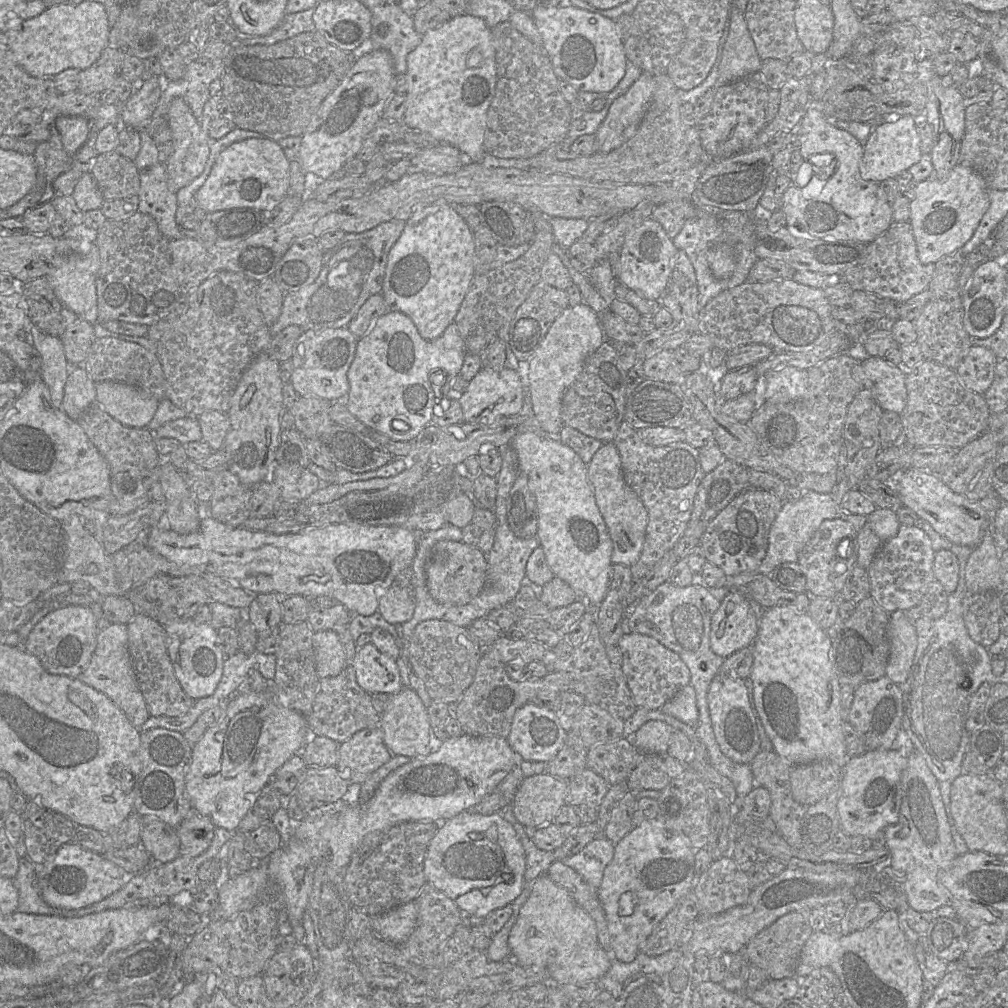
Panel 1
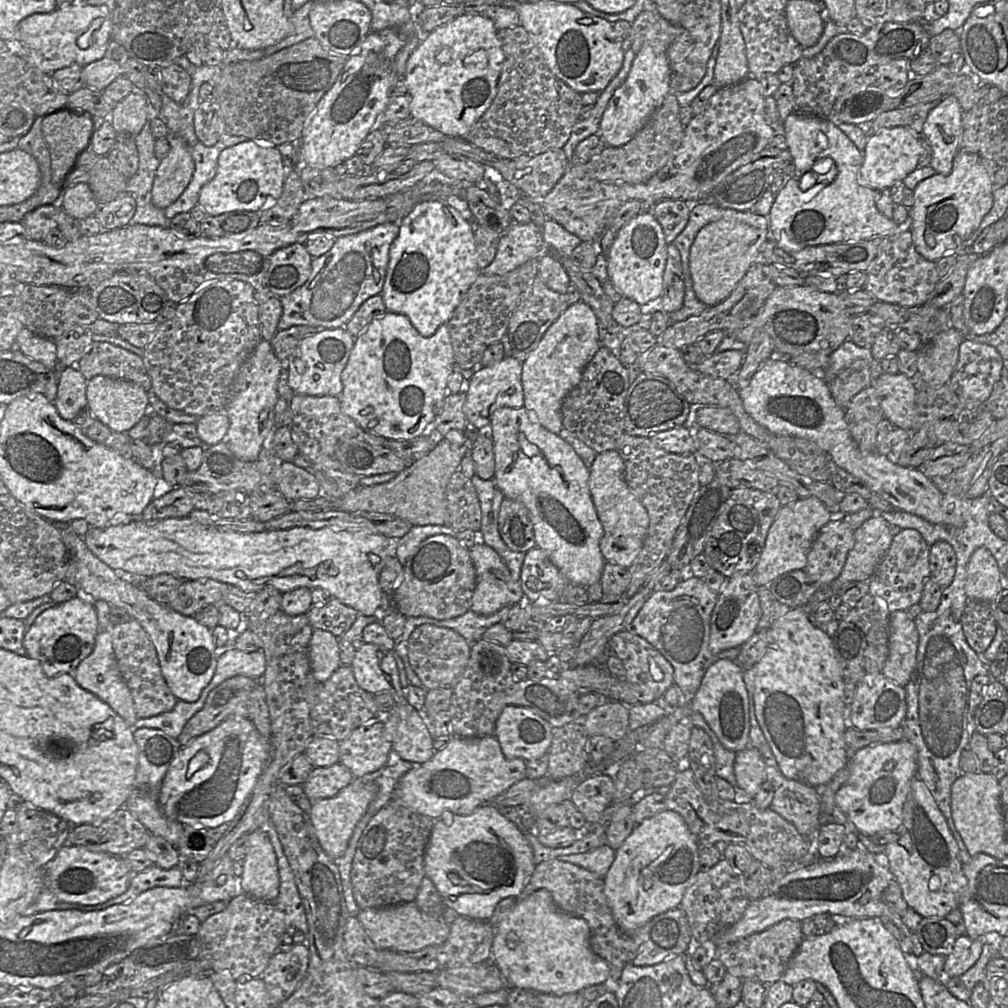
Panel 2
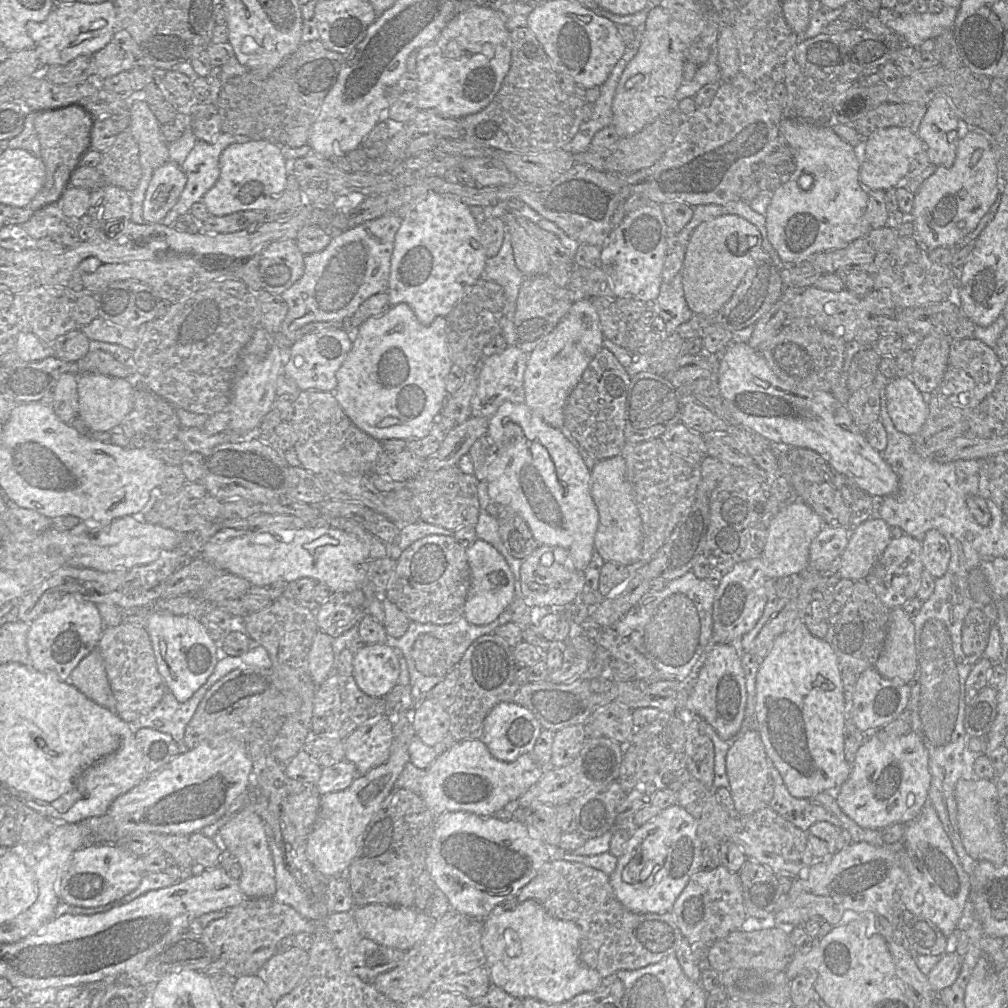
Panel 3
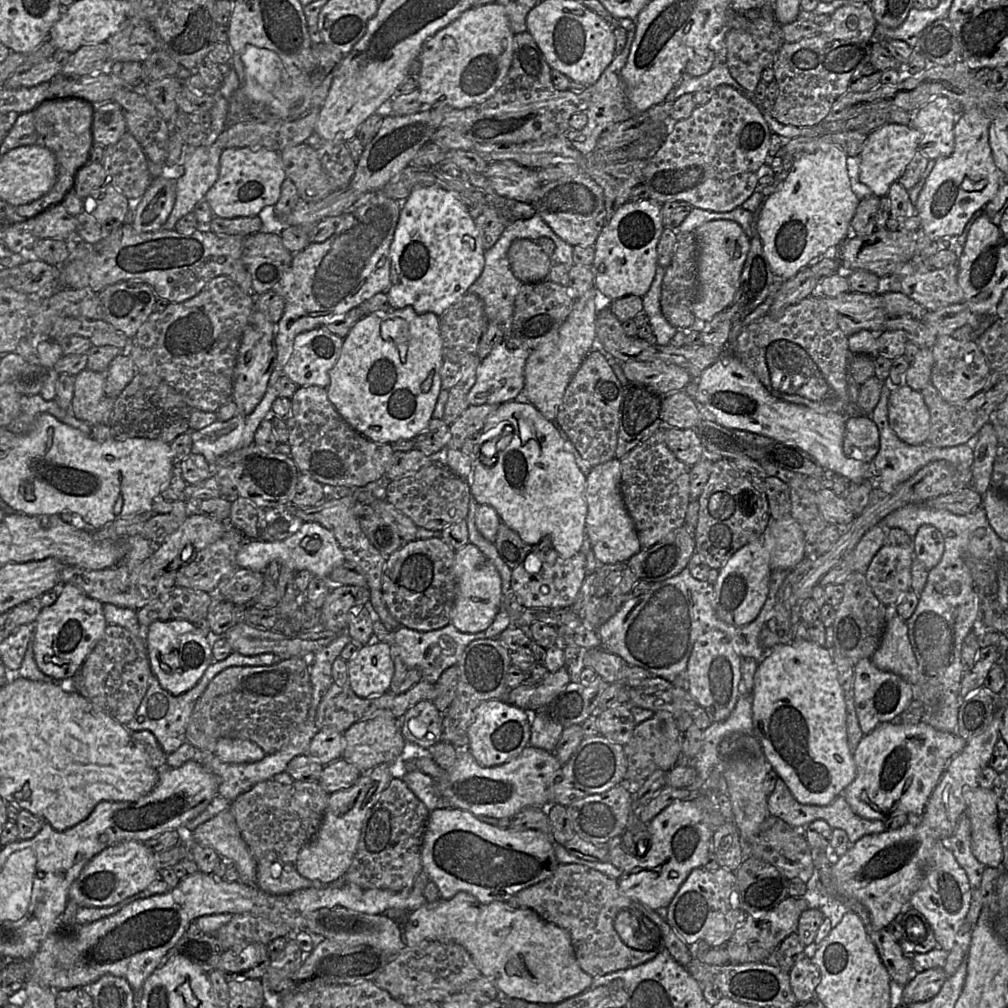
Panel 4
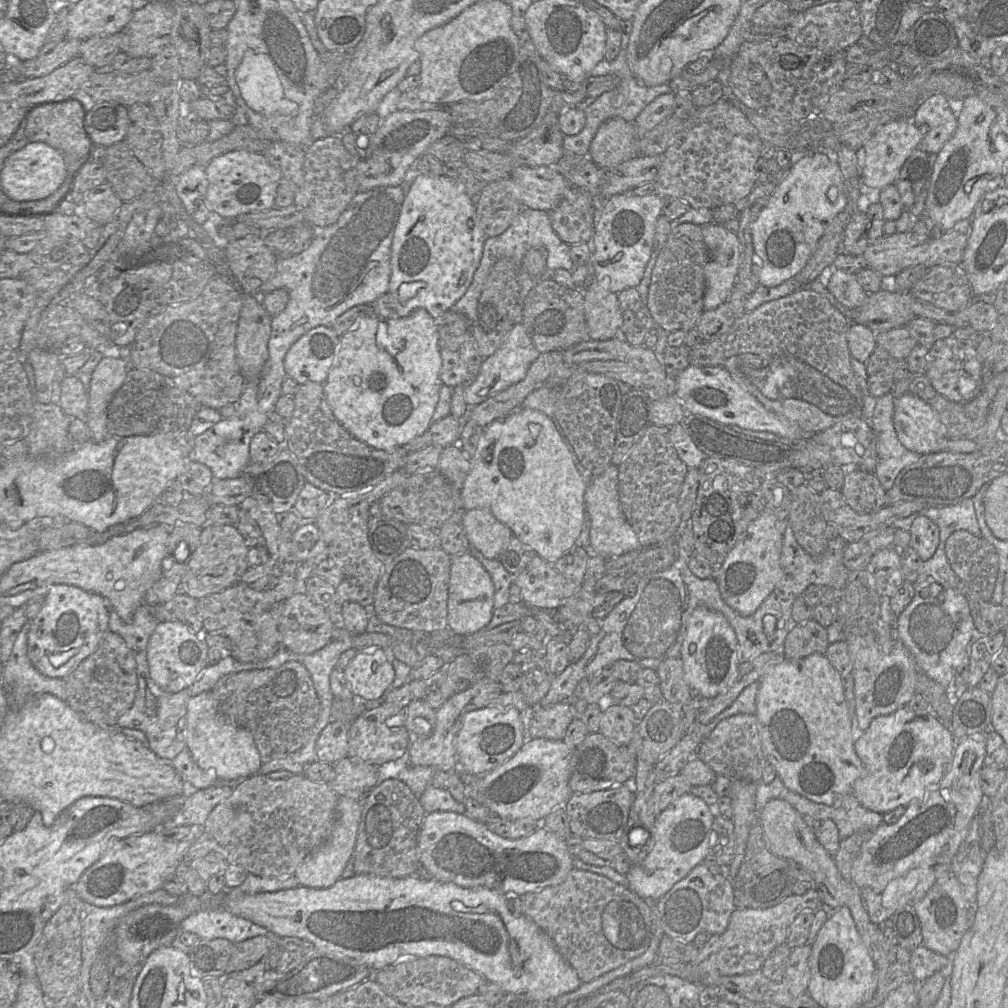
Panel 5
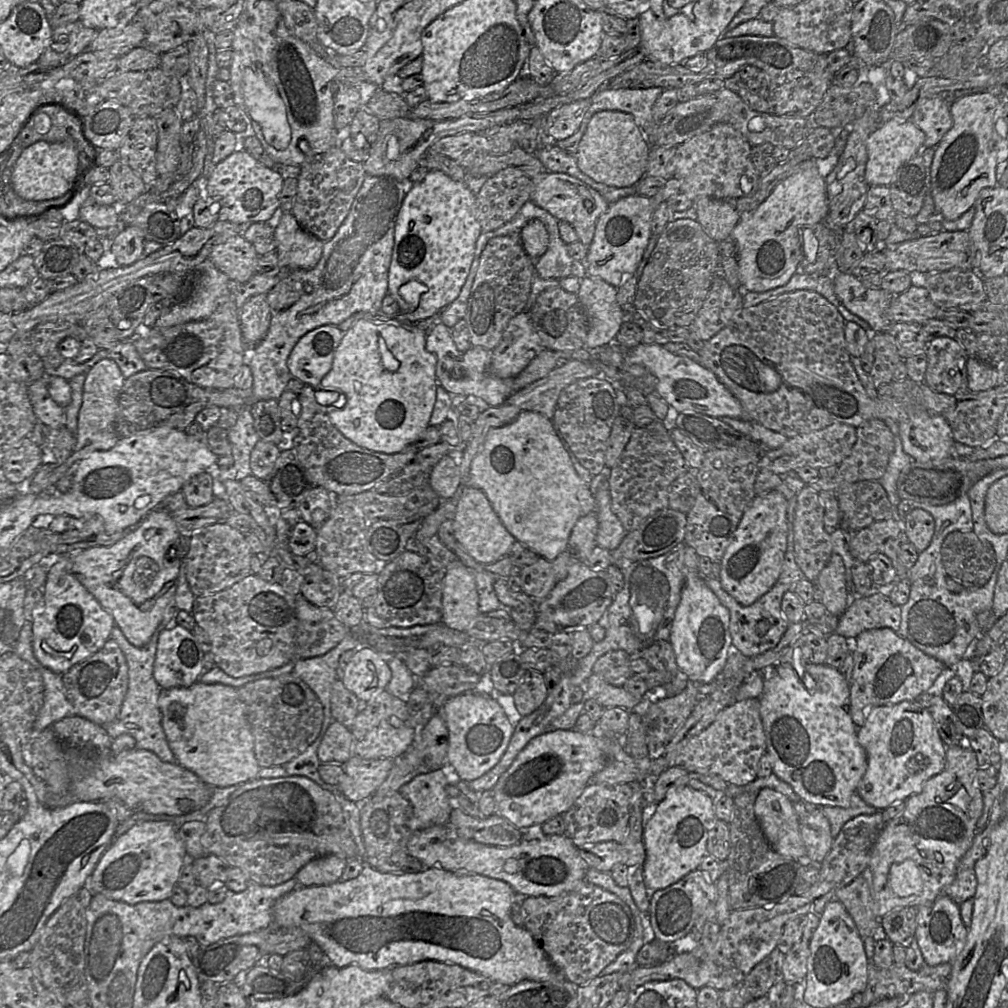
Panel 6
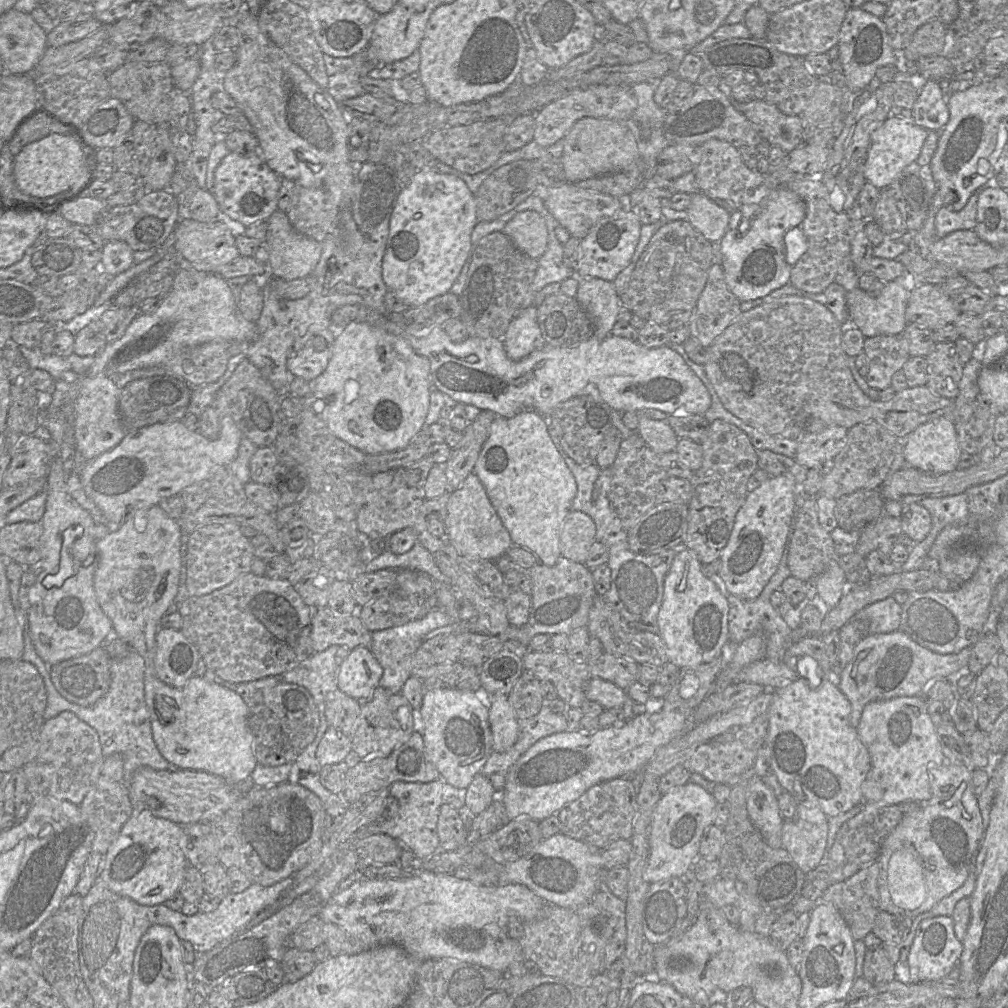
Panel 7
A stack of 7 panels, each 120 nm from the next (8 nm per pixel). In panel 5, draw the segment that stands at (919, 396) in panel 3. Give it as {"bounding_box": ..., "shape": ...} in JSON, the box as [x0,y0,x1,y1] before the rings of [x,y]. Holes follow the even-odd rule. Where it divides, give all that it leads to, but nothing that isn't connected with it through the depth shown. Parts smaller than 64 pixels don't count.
{"bounding_box":[894,392,945,455],"shape":[[[910,392],[894,399],[894,428],[902,445],[925,455],[945,450],[945,428],[936,411]]]}

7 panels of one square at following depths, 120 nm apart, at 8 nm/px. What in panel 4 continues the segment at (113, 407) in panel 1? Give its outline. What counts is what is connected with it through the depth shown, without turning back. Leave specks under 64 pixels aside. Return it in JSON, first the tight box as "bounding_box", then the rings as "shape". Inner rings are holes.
{"bounding_box":[69,369,115,425],"shape":[[[85,369],[77,374],[69,413],[91,425],[106,424],[115,399],[106,396],[105,381],[105,373]]]}

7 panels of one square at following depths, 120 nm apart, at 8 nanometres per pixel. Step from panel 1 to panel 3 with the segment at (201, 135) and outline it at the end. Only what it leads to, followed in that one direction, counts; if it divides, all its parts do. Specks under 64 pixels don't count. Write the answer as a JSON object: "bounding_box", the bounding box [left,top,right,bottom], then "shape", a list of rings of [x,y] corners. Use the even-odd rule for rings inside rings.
{"bounding_box":[143,161,187,223],"shape":[[[171,161],[160,166],[152,176],[143,202],[145,223],[161,223],[177,203],[187,181],[181,167]]]}

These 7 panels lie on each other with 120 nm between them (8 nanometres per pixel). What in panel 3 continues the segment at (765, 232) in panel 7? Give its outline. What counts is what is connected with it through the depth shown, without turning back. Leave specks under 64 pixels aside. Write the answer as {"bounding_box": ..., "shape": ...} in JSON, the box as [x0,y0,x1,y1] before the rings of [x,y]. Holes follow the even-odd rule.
{"bounding_box":[764,117,871,265],"shape":[[[783,117],[779,124],[779,133],[792,151],[795,170],[787,182],[781,183],[773,191],[764,216],[768,239],[781,262],[784,265],[801,264],[810,261],[819,253],[844,248],[854,240],[867,235],[871,230],[866,219],[868,192],[860,185],[861,164],[856,157],[854,147],[840,138],[829,124],[814,124]],[[804,173],[812,175],[814,179],[813,186],[808,191],[802,190],[798,184],[799,177]]]}

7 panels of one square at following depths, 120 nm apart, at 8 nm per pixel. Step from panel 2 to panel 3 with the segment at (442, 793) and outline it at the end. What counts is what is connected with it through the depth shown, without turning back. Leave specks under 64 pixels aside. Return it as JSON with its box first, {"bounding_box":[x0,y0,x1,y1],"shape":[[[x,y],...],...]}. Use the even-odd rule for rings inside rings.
{"bounding_box":[419,740,544,816],"shape":[[[465,740],[436,756],[421,779],[419,795],[434,815],[465,811],[490,816],[508,803],[517,802],[544,770],[529,753],[514,762],[503,762],[491,755],[482,740]]]}

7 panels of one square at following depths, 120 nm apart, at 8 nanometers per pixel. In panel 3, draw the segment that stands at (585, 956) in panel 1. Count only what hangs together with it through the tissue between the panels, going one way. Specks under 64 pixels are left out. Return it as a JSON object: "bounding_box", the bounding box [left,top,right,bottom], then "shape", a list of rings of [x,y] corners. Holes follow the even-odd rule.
{"bounding_box":[481,899,603,1003],"shape":[[[528,899],[519,903],[514,910],[505,910],[499,904],[483,919],[483,923],[481,944],[490,982],[511,996],[521,1000],[533,998],[545,1003],[563,1003],[580,993],[594,992],[601,984],[603,978],[599,972],[586,966],[580,959],[579,926],[551,916],[537,900]]]}

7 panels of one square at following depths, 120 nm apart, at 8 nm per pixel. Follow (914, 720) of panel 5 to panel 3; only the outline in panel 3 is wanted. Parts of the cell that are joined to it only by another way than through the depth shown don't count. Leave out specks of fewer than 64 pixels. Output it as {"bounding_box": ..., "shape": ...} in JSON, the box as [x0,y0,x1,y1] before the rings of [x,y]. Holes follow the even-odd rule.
{"bounding_box":[835,732,930,830],"shape":[[[878,732],[866,737],[856,752],[848,780],[835,793],[839,807],[849,818],[863,828],[881,830],[894,823],[909,823],[914,820],[928,801],[930,782],[928,751],[914,732],[902,736],[888,736]],[[910,793],[914,794],[915,801],[908,806],[907,797]]]}

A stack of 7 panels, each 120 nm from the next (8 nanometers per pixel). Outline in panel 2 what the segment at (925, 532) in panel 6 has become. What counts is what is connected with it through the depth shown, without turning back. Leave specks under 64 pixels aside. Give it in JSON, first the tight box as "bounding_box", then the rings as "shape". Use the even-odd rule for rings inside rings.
{"bounding_box":[929,541,956,588],"shape":[[[938,541],[929,550],[930,577],[942,588],[948,587],[956,569],[956,556],[946,541]]]}

